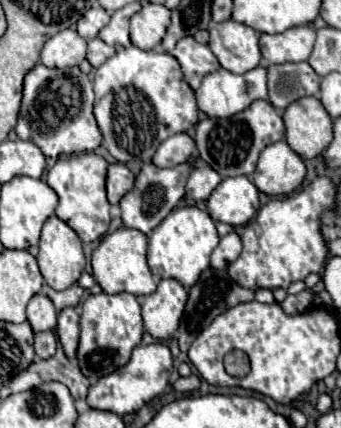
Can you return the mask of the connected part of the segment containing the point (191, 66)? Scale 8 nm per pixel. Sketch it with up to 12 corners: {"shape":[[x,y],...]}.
{"shape":[[184,37],[170,51],[184,81],[200,81],[220,69],[214,53],[194,37]]}

